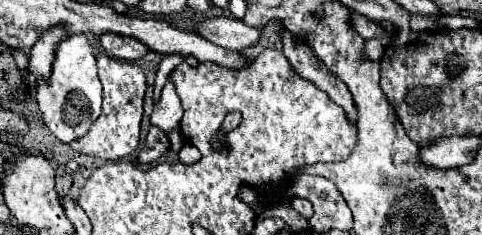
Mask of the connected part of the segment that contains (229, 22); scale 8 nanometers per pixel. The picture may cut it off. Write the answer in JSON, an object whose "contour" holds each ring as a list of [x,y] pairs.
{"contour":[[[215,17],[205,21],[199,33],[207,41],[225,47],[229,51],[245,51],[257,45],[257,41],[261,39],[261,29],[249,27],[243,21],[229,19],[229,17]]]}

